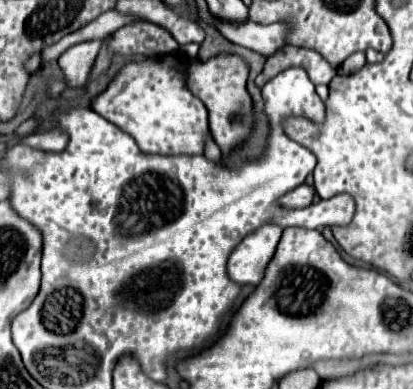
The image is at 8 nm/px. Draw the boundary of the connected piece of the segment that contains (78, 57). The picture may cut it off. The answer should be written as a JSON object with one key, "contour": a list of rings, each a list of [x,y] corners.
{"contour":[[[85,41],[85,43],[69,47],[59,57],[59,67],[63,69],[69,87],[83,87],[85,85],[87,75],[93,67],[93,61],[99,53],[99,47],[101,47],[101,41]]]}

